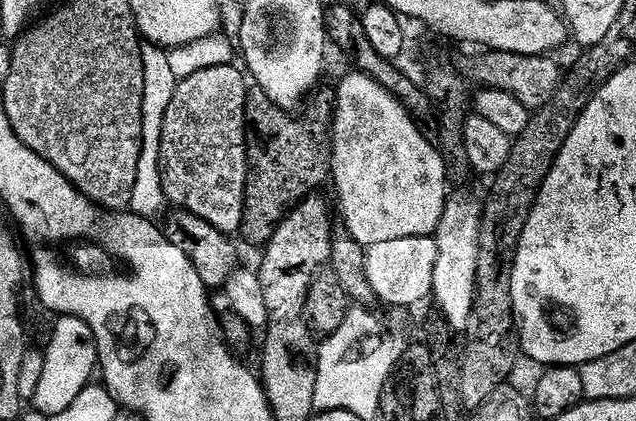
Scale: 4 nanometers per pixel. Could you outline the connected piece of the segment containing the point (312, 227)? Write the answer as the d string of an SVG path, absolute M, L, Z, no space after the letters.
M310 194L302 205L291 207L285 213L284 219L275 227L273 236L270 237L265 245L266 257L262 260L262 268L270 272L275 268L276 271L295 272L298 276L310 275L310 278L317 277L330 264L330 249L336 239L335 233L330 233L330 212L326 209L324 201L318 194Z

